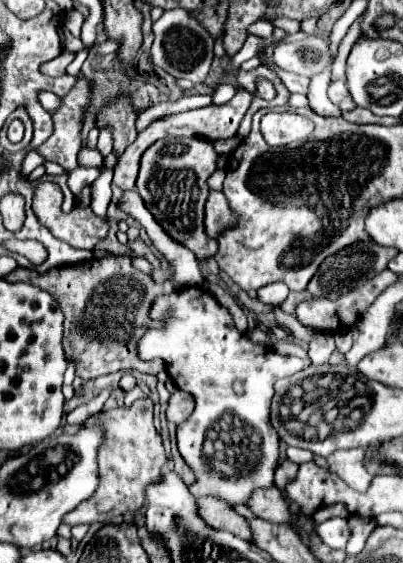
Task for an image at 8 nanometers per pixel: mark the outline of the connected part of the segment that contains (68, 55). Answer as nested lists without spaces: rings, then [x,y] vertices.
[[[63,50],[57,58],[53,58],[53,60],[45,62],[45,64],[41,66],[41,72],[43,72],[43,74],[47,74],[47,76],[53,76],[53,78],[63,76],[63,74],[65,74],[65,68],[73,62],[73,56],[75,56],[73,52]]]

